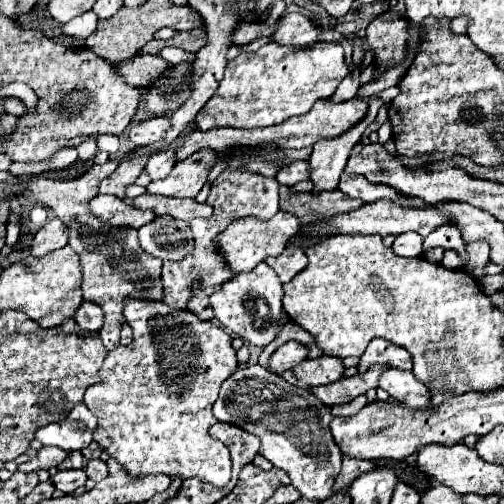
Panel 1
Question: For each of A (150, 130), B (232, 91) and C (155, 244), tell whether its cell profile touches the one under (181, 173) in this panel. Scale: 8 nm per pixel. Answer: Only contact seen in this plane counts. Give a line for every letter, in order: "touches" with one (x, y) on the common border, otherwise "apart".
A: apart
B: apart
C: apart

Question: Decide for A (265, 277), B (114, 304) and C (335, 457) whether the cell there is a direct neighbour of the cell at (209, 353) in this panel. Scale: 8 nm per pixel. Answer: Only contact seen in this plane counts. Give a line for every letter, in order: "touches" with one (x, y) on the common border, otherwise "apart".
A: touches (221, 326)
B: touches (135, 298)
C: touches (218, 395)

